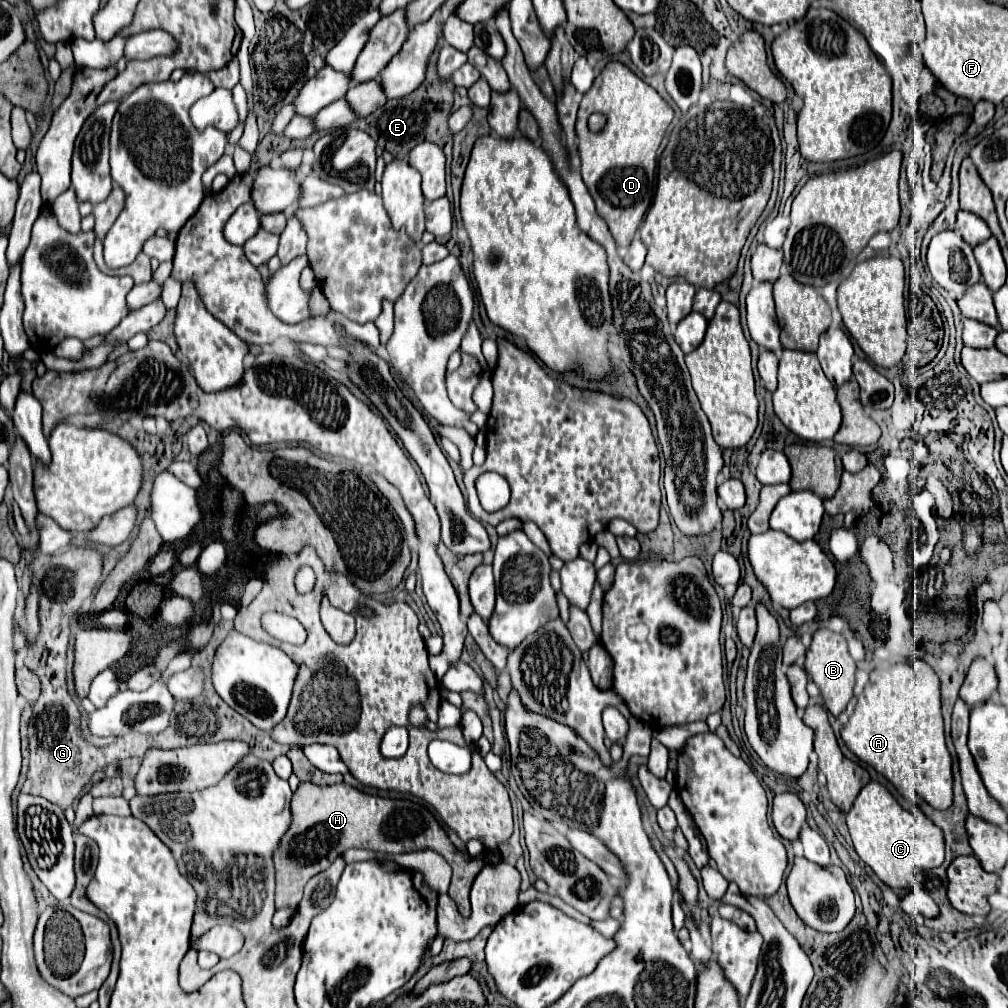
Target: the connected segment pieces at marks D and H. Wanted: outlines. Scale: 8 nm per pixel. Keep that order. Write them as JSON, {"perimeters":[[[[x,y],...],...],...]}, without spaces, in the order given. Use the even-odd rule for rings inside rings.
{"perimeters":[[[[609,62],[581,100],[575,126],[581,176],[595,200],[599,216],[607,220],[617,246],[627,248],[631,244],[653,200],[657,150],[671,120],[673,108],[657,94],[657,90],[645,84],[621,62]],[[595,112],[605,114],[607,118],[605,128],[597,134],[587,126],[587,118]]],[[[301,782],[297,792],[291,800],[291,812],[293,812],[293,824],[283,836],[273,860],[277,870],[277,892],[275,892],[275,904],[277,908],[291,906],[295,908],[303,896],[305,884],[319,872],[323,872],[327,866],[335,862],[337,856],[341,856],[349,848],[371,848],[379,852],[411,852],[411,850],[423,850],[431,848],[445,856],[453,868],[453,880],[449,888],[449,896],[457,902],[459,912],[463,916],[471,914],[471,902],[469,902],[469,890],[475,880],[475,876],[485,866],[483,856],[471,858],[467,852],[459,850],[447,836],[443,824],[437,820],[435,814],[431,814],[427,808],[423,808],[417,802],[405,802],[405,800],[391,800],[381,796],[371,796],[365,792],[359,792],[357,788],[341,782],[333,786],[319,786],[311,782]]]]}

